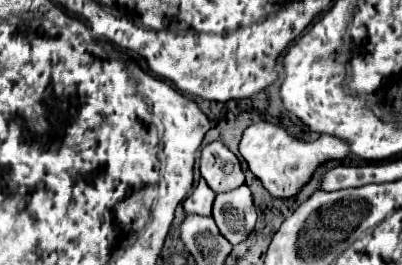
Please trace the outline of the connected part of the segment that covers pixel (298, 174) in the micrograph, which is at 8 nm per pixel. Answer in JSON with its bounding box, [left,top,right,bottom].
[240,121,350,199]

